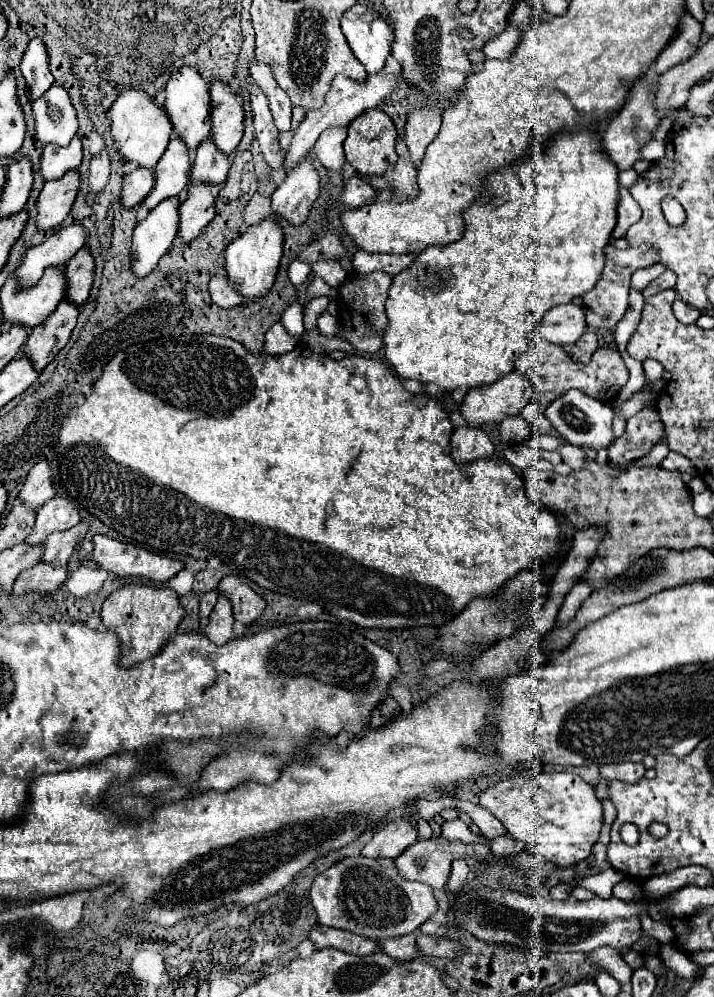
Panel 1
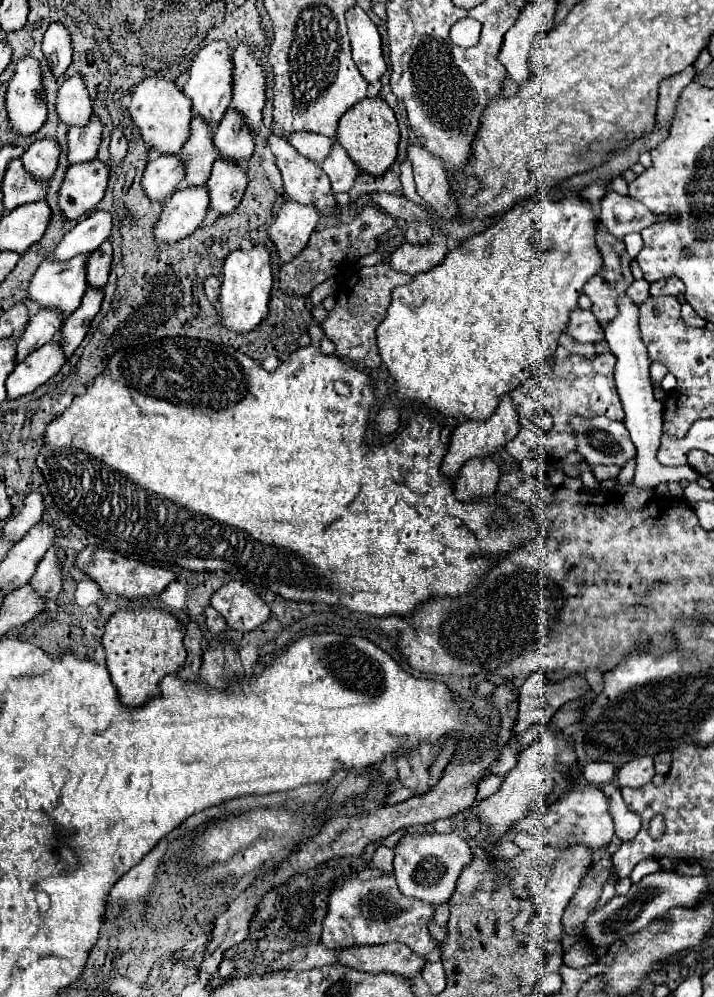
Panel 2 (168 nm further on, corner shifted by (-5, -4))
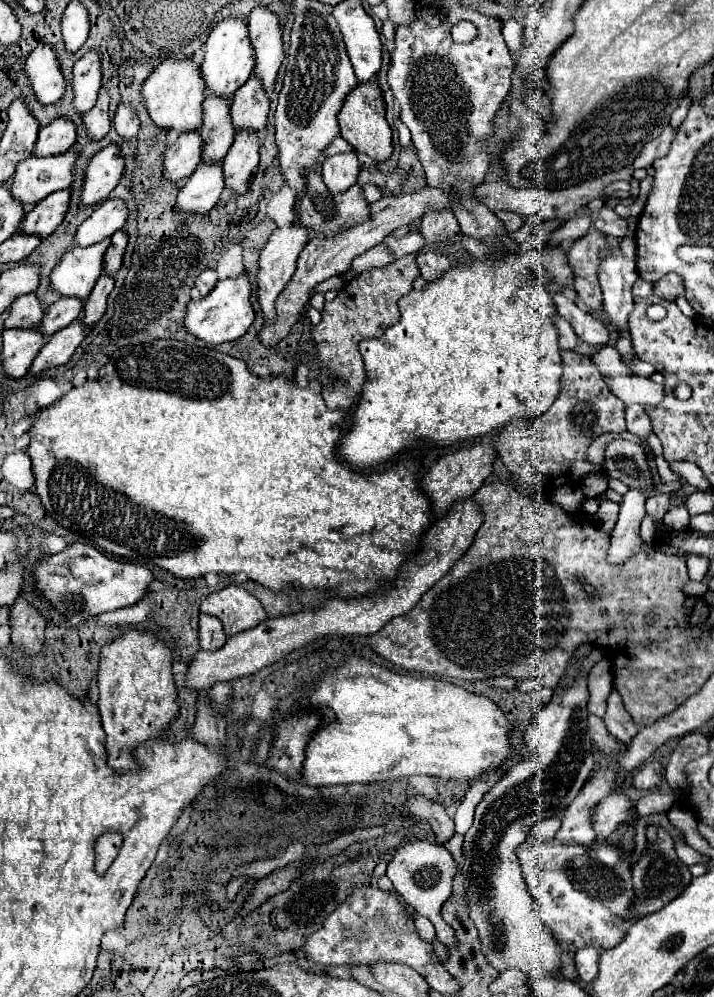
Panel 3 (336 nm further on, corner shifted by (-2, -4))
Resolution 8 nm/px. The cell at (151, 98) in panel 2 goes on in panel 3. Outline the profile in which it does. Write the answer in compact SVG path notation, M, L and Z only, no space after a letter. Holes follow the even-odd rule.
M166 58L162 64L154 68L154 72L148 76L144 82L142 90L146 108L150 118L166 130L196 130L202 126L202 102L206 98L206 86L202 82L202 72L200 72L200 60L194 58Z

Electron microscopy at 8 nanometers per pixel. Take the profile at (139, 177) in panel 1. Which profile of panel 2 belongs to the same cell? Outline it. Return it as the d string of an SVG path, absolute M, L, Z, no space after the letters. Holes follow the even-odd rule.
M159 156L151 160L143 174L143 190L151 200L163 200L175 192L185 176L185 168L177 156Z

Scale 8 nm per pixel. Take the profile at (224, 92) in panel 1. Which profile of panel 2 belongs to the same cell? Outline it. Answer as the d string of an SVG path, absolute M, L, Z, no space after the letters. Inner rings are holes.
M239 46L233 52L233 94L231 94L231 104L237 114L243 116L245 124L255 130L261 124L261 110L265 106L265 76L263 76L263 66L257 64L257 58L253 58L249 46Z

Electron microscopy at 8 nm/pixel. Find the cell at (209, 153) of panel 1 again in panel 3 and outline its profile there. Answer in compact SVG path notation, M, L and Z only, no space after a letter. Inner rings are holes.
M254 74L242 88L236 90L232 98L232 120L238 130L250 128L260 132L268 124L266 122L268 110L270 110L268 92L262 90L262 82L258 82L258 76Z

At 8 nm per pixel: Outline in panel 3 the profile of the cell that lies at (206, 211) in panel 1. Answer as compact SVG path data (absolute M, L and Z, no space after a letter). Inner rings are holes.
M240 130L226 158L222 160L224 182L234 194L244 194L250 188L256 166L260 164L260 136L256 130Z

